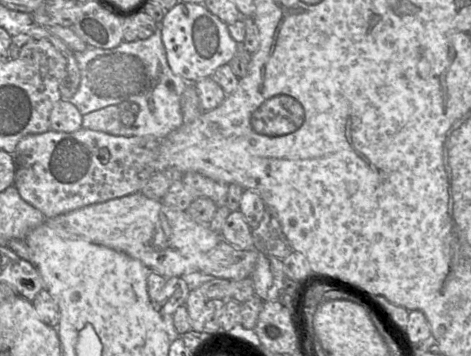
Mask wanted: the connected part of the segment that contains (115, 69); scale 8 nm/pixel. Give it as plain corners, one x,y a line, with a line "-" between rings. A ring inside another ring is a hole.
158,23
156,31
147,39
122,41
111,49
87,47
82,52
74,53
80,70
81,81
77,92
69,100
83,116
83,128
114,136
143,136
163,139
183,125
180,98
187,87
187,82
176,75
168,64
162,41
161,25
-
123,101
134,102
139,106
136,120
130,127
123,125
120,120
118,104

